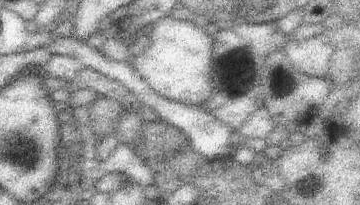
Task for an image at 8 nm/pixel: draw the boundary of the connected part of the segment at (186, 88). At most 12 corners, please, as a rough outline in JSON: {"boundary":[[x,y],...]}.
{"boundary":[[164,18],[130,66],[162,96],[212,96],[214,40]]}

